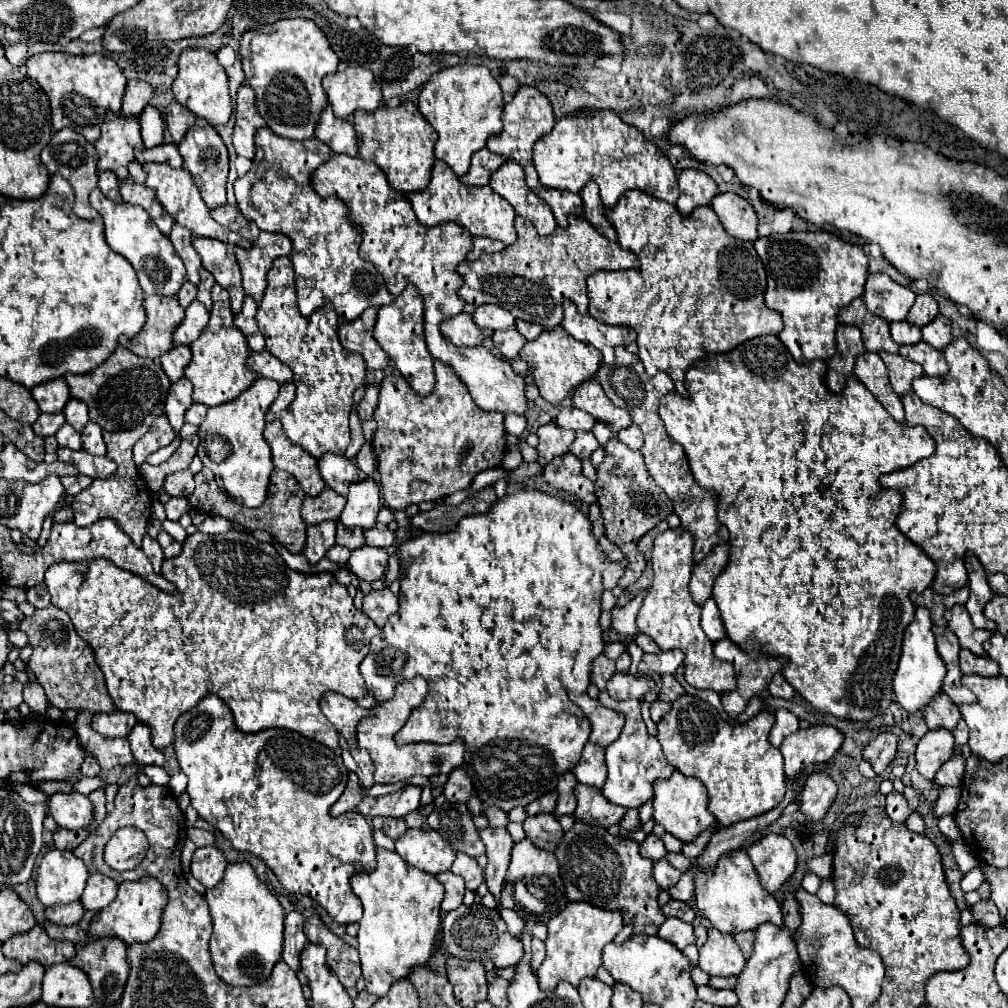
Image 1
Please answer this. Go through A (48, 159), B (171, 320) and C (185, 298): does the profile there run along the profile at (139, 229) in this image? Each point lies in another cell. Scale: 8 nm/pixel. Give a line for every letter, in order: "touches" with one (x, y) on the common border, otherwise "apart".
A: touches (90, 202)
B: touches (160, 295)
C: touches (180, 287)

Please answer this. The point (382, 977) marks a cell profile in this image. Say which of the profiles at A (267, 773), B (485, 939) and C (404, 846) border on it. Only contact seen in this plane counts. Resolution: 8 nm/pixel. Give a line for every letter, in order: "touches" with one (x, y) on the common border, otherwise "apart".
A: touches (352, 888)
B: touches (439, 926)
C: touches (412, 864)

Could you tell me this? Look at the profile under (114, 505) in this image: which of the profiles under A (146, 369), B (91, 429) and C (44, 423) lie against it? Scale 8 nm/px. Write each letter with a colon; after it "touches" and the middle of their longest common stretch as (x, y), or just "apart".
A: touches (127, 429)
B: touches (104, 442)
C: apart

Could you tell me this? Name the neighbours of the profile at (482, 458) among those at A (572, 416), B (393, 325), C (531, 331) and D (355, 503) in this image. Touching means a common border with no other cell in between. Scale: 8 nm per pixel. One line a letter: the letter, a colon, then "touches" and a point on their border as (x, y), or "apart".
A: apart
B: touches (412, 386)
C: apart
D: touches (380, 492)

